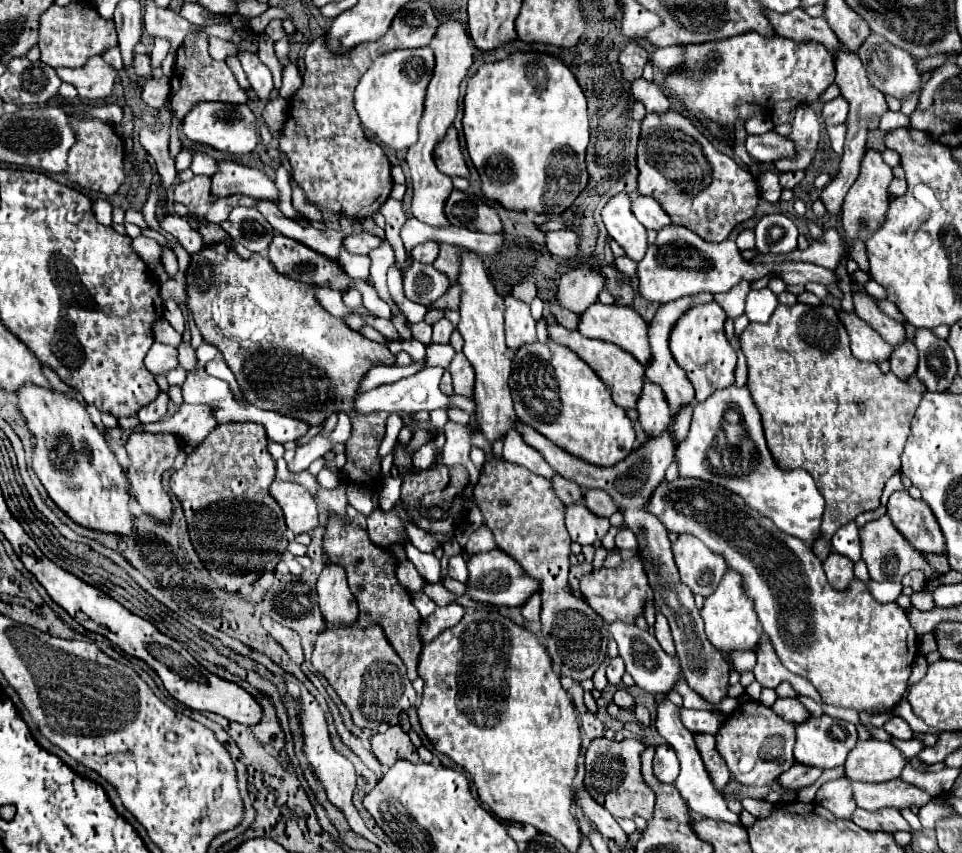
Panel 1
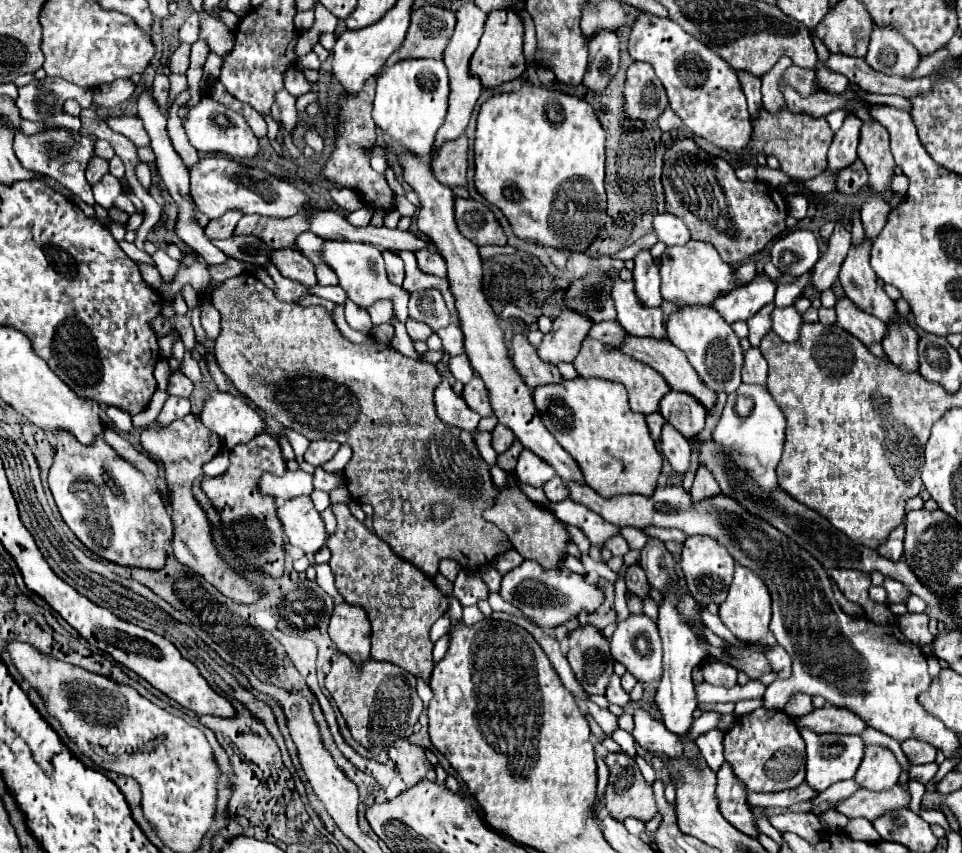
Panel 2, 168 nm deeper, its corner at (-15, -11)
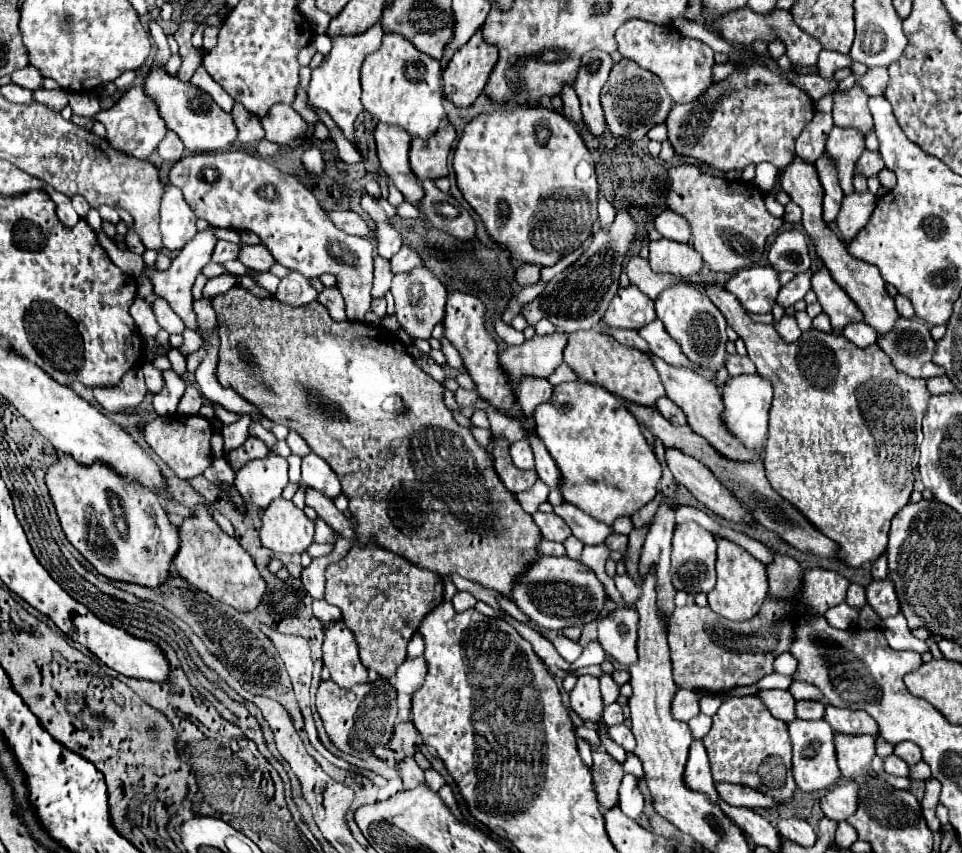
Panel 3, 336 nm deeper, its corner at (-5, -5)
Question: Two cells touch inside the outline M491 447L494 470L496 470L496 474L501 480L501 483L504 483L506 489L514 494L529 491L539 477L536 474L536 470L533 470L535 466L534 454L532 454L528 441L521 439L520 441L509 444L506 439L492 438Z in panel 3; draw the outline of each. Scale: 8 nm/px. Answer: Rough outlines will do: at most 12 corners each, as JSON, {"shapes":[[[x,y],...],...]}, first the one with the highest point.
{"shapes":[[[492,438],[494,470],[514,494],[529,491],[536,470],[515,467],[506,439]],[[526,439],[509,444],[516,468],[533,470],[534,454]]]}

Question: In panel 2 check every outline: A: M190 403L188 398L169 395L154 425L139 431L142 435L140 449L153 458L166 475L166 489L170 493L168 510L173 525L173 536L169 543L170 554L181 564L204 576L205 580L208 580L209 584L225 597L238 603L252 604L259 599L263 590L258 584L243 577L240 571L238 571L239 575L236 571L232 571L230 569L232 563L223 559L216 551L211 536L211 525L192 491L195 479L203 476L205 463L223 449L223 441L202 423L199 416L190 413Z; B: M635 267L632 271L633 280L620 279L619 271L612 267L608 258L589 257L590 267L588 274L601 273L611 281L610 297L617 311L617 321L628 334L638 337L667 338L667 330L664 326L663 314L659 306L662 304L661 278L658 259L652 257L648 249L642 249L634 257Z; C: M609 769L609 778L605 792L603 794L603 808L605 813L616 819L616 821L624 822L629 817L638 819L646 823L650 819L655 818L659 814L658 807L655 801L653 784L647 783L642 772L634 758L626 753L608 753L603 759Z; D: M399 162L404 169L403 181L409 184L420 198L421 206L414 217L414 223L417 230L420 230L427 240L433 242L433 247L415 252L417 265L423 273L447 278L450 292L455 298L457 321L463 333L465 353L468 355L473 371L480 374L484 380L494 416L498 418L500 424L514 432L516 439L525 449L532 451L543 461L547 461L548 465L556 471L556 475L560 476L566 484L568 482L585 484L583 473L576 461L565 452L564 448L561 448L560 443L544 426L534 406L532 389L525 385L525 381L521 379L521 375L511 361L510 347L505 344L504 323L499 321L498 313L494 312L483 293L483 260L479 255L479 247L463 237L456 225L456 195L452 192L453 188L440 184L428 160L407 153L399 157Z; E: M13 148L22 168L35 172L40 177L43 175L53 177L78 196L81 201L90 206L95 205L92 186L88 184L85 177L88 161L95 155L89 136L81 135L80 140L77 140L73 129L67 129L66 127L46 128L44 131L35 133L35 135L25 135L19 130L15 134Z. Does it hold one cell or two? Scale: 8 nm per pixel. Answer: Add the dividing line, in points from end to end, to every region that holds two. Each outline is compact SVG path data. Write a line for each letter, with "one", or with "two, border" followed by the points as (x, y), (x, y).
A: two, border (189, 414), (177, 418), (163, 427), (154, 425)
B: two, border (633, 280), (636, 297), (643, 304), (658, 308)
C: one
D: two, border (433, 247), (445, 261), (447, 277)
E: one

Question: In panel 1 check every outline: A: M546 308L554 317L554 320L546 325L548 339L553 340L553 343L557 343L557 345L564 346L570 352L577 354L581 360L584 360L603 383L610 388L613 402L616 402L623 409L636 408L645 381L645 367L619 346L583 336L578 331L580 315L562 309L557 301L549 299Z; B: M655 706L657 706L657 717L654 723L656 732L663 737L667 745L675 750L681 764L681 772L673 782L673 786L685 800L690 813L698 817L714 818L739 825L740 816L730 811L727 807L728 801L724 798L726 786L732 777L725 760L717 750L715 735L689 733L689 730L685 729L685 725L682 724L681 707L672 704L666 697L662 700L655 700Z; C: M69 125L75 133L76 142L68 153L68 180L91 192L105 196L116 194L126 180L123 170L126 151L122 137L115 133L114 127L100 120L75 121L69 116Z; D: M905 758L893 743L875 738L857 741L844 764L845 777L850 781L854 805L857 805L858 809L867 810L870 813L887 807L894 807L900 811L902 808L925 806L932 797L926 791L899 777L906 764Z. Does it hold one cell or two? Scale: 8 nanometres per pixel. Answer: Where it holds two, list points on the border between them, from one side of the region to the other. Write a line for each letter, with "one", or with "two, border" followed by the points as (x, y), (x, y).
A: two, border (552, 321), (558, 322), (568, 329), (577, 329)
B: two, border (694, 735), (695, 745), (709, 780), (723, 793)
C: one
D: two, border (898, 777), (877, 782), (850, 781)

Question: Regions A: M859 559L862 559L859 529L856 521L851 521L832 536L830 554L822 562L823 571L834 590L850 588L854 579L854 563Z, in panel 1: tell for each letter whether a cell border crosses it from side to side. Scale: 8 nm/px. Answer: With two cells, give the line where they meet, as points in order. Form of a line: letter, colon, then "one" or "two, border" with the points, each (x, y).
A: two, border (831, 550), (846, 555), (854, 562)

